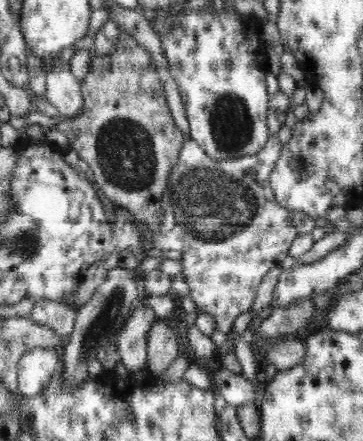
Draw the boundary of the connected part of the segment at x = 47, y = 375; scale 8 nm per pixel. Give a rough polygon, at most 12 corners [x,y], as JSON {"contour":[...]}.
{"contour":[[35,348],[18,363],[20,394],[33,397],[60,368],[58,349]]}

